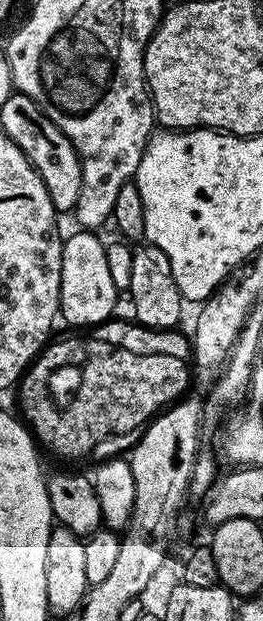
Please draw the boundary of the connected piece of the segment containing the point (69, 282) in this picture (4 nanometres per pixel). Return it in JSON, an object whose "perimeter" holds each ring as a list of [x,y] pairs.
{"perimeter":[[[79,229],[78,234],[68,237],[62,244],[62,267],[60,268],[60,318],[66,321],[70,326],[86,326],[93,328],[101,325],[103,322],[109,322],[115,313],[114,305],[120,298],[120,291],[116,284],[112,284],[112,276],[108,273],[108,256],[106,255],[106,242],[98,239],[97,233],[89,230]]]}

